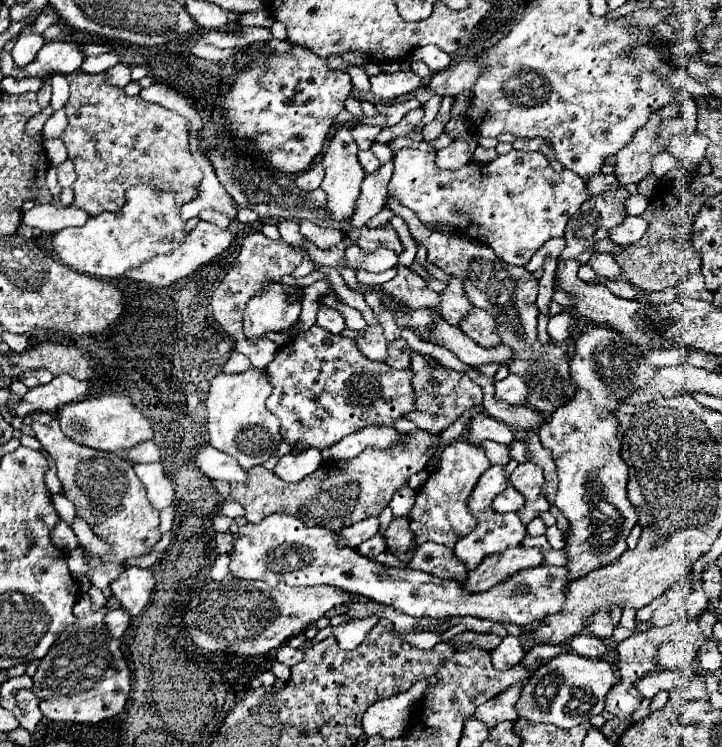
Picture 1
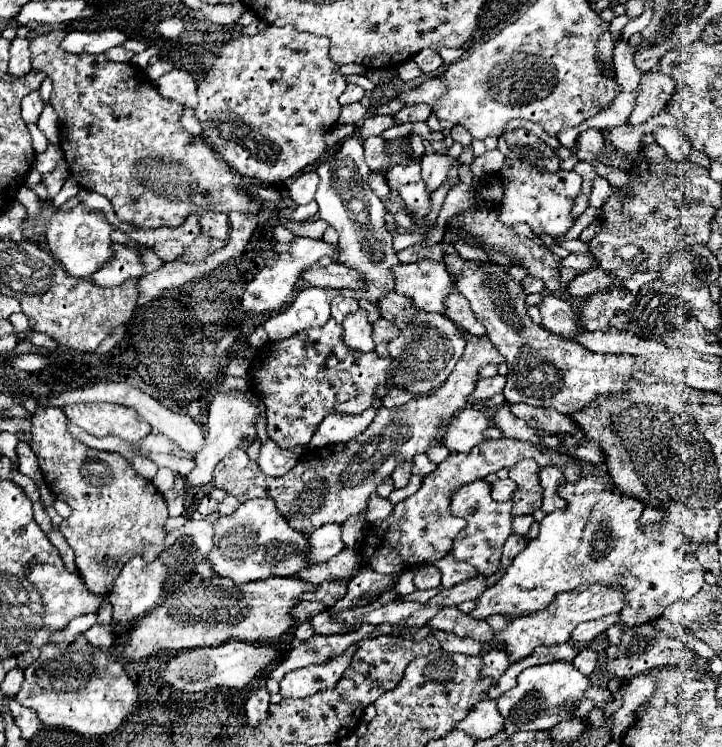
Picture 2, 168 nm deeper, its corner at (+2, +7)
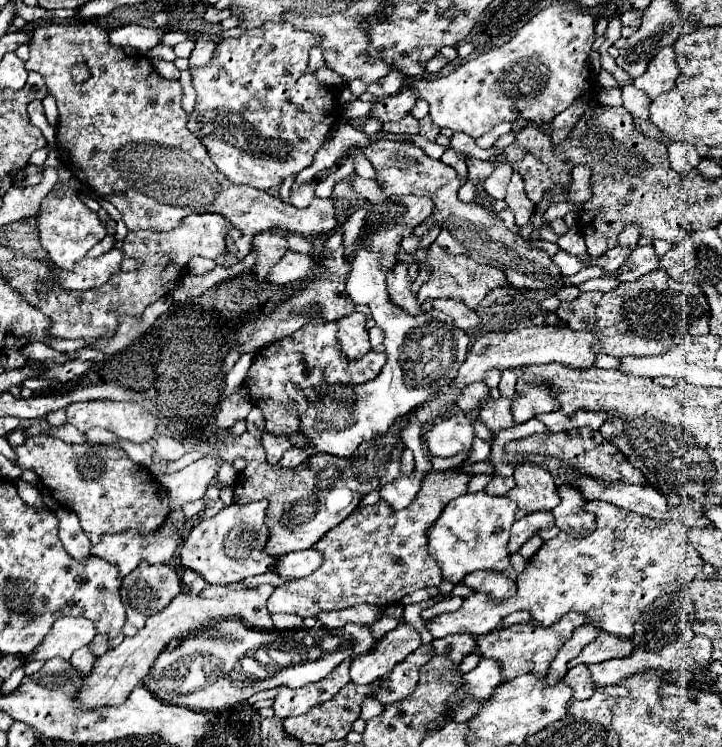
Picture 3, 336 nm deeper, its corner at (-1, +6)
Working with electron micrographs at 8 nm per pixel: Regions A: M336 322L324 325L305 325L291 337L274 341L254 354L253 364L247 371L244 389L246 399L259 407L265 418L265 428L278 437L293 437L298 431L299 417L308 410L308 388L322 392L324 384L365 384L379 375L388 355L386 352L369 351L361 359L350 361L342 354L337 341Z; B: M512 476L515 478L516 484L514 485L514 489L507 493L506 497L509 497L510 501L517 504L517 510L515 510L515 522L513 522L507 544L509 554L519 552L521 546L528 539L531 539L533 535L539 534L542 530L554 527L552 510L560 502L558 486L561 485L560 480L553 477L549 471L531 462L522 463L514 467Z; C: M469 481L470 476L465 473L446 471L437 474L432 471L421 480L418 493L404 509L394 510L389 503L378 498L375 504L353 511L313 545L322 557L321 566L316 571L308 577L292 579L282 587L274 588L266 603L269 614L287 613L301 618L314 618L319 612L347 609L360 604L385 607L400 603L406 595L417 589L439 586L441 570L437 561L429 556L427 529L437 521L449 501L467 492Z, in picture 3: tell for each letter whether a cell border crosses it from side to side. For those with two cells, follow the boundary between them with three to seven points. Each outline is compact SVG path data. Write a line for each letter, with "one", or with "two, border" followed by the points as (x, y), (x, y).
A: one
B: two, border (551, 510), (537, 509), (515, 520)
C: one

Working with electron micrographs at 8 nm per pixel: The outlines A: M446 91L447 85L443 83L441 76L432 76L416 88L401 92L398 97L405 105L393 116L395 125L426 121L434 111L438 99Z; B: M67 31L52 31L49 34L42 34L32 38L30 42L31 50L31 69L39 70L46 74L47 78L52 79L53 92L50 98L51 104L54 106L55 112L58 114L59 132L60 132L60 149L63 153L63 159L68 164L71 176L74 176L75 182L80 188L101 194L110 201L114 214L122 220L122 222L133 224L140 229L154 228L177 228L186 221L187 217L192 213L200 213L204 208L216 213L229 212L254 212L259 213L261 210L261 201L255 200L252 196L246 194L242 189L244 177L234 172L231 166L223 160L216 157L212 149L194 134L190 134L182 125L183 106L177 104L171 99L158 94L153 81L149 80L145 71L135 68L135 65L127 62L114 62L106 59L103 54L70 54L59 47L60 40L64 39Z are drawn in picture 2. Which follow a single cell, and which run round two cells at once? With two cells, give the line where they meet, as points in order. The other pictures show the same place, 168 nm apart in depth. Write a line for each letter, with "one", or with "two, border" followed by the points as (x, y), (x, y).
A: two, border (405, 105), (423, 102), (433, 110)
B: one

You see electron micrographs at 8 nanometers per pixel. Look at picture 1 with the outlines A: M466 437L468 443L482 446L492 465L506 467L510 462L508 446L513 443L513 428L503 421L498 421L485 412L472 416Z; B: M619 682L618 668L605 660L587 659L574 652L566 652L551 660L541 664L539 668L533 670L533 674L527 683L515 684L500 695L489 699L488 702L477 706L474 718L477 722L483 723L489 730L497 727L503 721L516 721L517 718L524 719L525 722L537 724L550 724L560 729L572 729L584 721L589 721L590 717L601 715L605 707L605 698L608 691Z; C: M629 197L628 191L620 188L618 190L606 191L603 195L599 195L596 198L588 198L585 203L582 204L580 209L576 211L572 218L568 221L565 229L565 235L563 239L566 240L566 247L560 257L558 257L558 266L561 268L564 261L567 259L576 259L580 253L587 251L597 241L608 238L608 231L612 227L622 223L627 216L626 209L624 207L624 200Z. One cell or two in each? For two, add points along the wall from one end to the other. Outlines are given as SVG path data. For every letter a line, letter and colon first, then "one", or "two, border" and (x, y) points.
A: two, border (480, 445), (487, 439), (507, 446)
B: two, border (526, 683), (521, 688), (513, 705), (517, 717)
C: one

